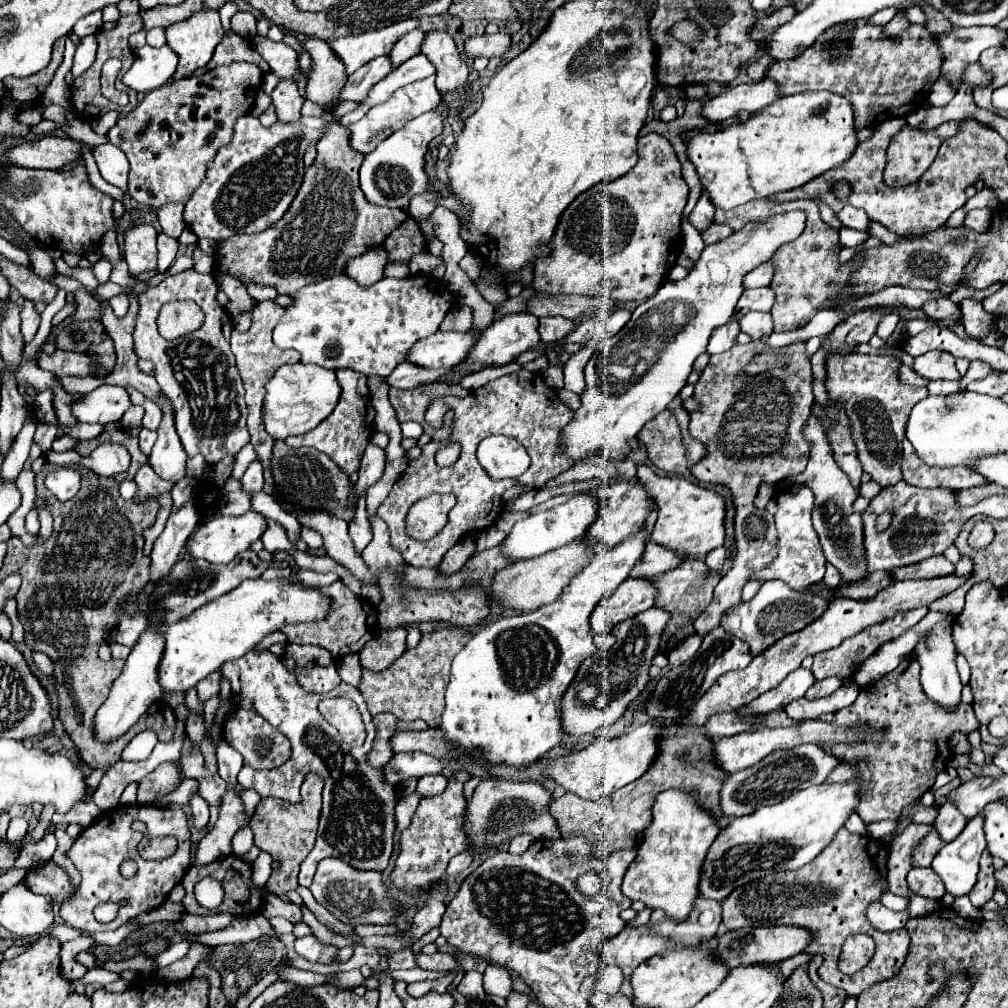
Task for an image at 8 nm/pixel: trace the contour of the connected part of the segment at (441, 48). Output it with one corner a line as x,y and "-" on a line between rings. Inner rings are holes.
426,30
420,52
434,64
436,68
436,88
442,92
458,92
460,102
468,98
464,94
464,84
468,78
468,68
460,58
460,52
446,30

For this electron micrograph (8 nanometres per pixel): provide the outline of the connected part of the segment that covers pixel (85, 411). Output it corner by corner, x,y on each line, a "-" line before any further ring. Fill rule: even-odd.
102,384
96,390
84,394
82,400
74,398
72,416
76,422
86,424
108,424
116,422
130,408
130,396
122,386

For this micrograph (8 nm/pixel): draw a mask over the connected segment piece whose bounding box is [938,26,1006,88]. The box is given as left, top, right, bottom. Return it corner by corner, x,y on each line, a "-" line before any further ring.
994,26
954,28
948,36
938,36
938,46
946,58
942,72
958,88
964,68
978,62
978,56
986,48
1002,46
1002,40
1006,40
1006,30
998,30

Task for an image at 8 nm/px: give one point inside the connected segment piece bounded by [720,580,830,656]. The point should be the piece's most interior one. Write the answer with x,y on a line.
776,609

